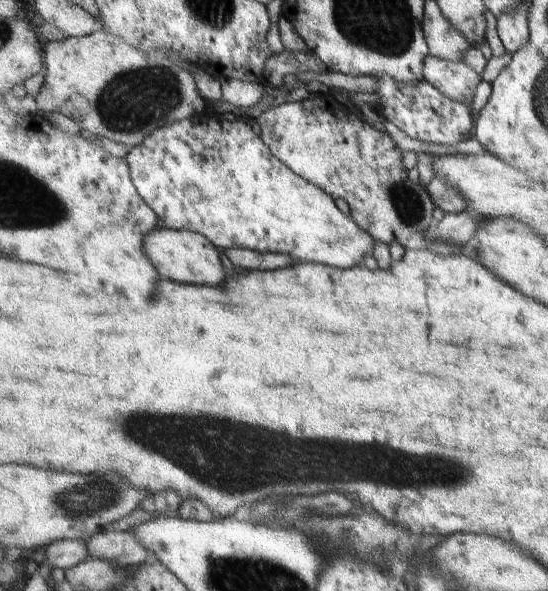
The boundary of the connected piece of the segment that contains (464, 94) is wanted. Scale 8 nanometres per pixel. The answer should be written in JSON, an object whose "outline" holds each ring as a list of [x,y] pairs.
{"outline":[[[430,54],[424,67],[425,79],[447,97],[471,105],[476,89],[482,82],[481,74],[463,61],[453,61]]]}

